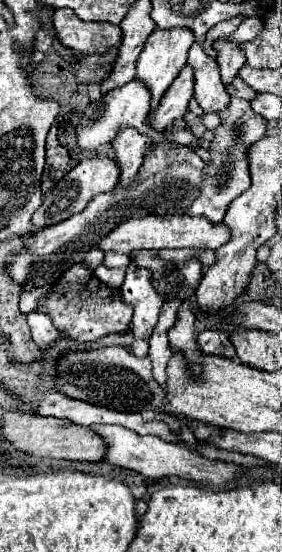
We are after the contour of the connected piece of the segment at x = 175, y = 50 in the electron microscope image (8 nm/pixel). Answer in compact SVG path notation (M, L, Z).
M157 28L151 34L149 42L145 44L145 48L137 60L135 80L143 82L151 92L151 116L153 116L153 110L159 106L161 98L165 96L165 90L177 78L181 68L187 64L187 52L189 52L191 44L193 44L193 34L189 34L189 30L161 30L161 28Z

